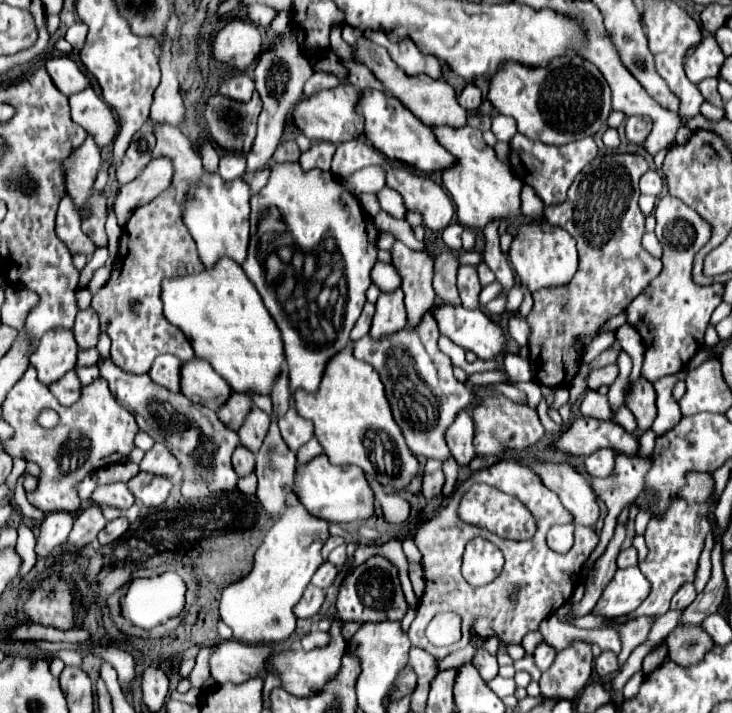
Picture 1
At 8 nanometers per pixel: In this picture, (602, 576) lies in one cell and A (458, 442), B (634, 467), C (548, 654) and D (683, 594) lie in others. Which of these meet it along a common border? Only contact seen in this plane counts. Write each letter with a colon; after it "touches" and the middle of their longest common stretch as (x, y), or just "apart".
A: apart
B: touches (605, 548)
C: apart
D: apart

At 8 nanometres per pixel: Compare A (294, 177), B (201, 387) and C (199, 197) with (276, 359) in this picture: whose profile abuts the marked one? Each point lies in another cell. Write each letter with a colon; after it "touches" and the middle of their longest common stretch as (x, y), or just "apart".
A: touches (269, 313)
B: touches (216, 372)
C: touches (225, 257)

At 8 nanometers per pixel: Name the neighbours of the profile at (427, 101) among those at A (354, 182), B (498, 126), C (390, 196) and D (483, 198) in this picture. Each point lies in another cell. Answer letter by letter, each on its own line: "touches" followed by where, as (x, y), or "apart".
A: apart
B: apart
C: apart
D: touches (450, 127)

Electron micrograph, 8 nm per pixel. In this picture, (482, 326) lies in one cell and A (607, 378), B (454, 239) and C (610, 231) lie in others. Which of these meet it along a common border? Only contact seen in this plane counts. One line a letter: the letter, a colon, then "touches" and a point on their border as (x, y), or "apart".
A: apart
B: apart
C: apart

